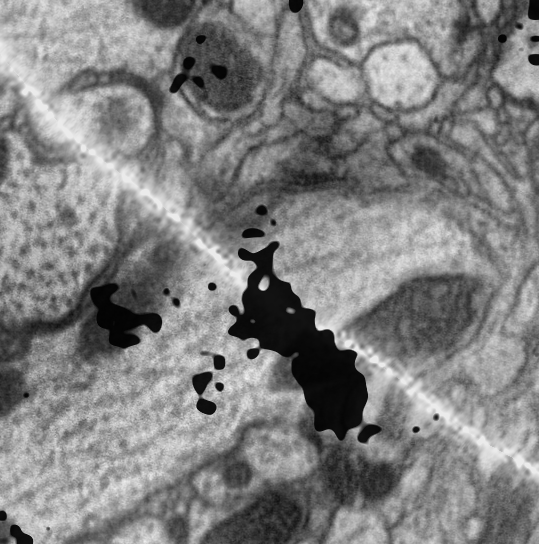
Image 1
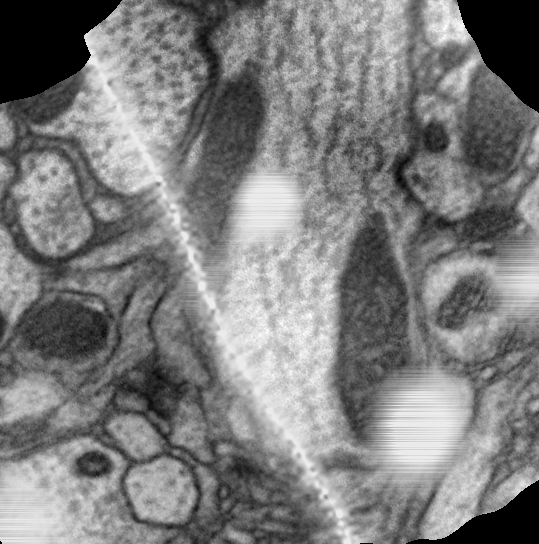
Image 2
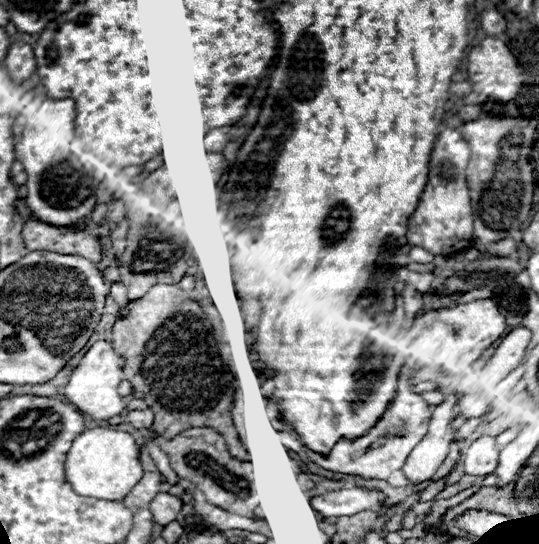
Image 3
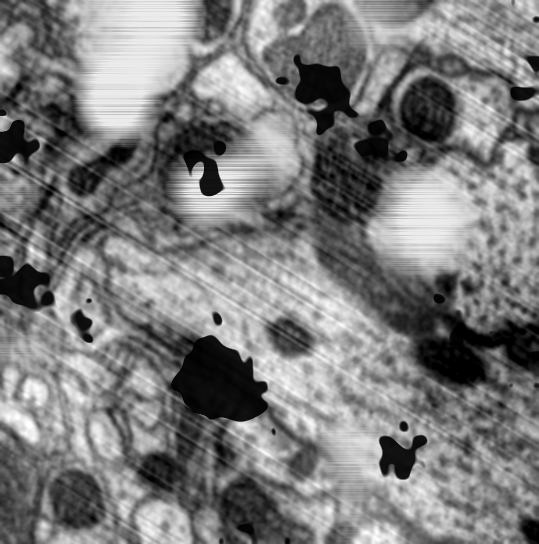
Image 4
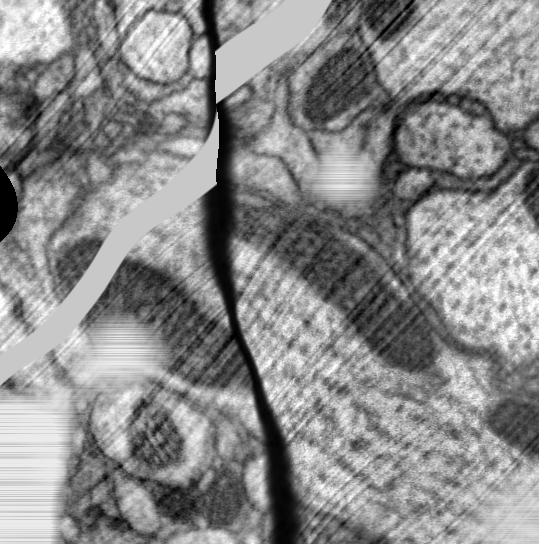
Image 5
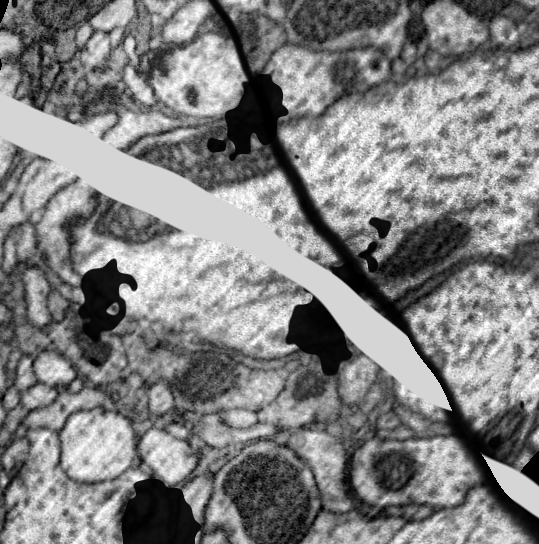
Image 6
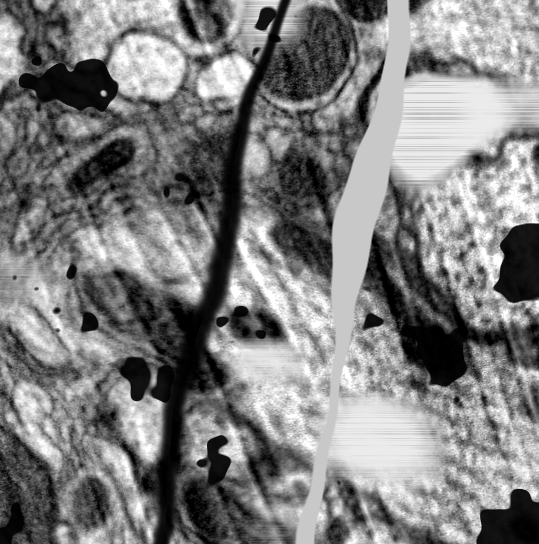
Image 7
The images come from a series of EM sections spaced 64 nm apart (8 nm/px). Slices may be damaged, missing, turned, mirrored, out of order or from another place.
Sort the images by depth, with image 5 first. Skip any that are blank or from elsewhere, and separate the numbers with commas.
5, 2, 1, 6, 7, 3, 4

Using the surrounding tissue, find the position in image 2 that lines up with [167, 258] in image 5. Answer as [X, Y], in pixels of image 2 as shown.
[326, 390]

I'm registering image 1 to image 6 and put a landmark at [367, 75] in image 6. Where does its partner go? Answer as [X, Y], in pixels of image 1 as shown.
[214, 474]

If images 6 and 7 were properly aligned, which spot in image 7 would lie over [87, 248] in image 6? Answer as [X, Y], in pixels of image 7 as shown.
[74, 254]

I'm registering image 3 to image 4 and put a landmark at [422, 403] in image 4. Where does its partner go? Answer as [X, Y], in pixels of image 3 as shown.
[354, 73]

